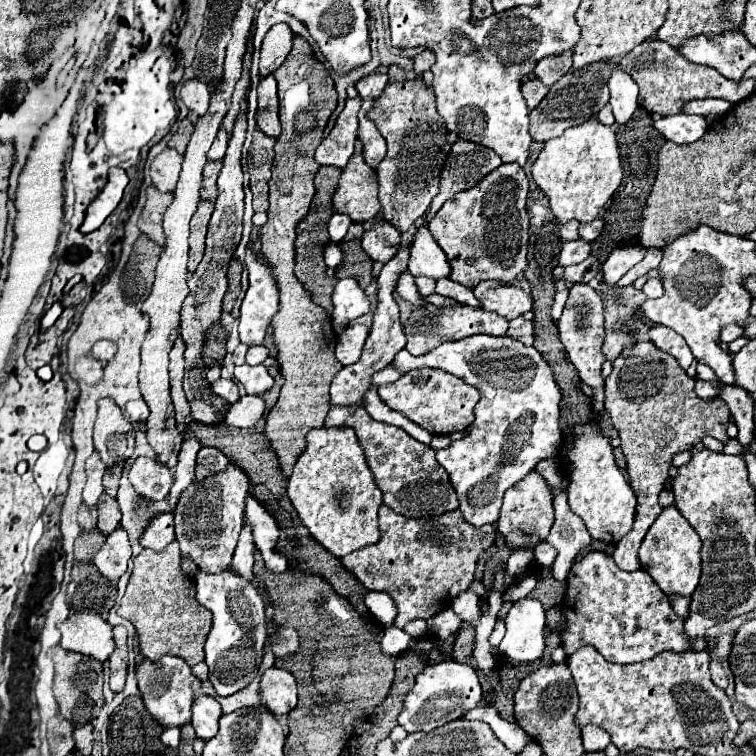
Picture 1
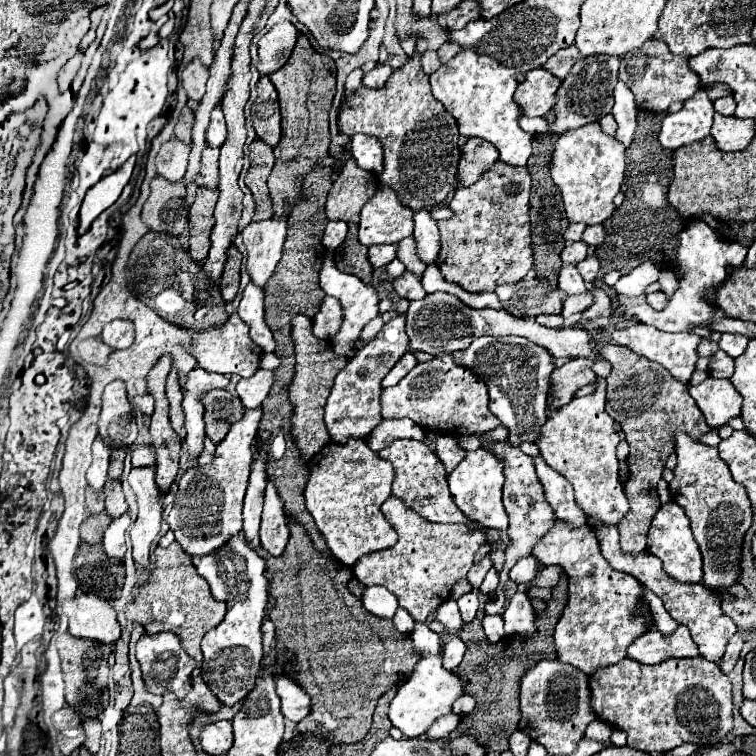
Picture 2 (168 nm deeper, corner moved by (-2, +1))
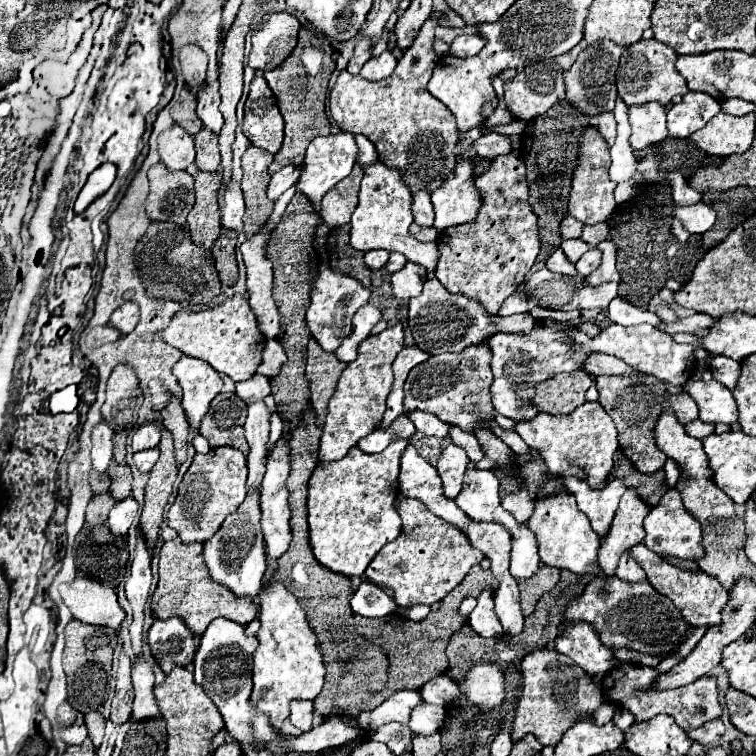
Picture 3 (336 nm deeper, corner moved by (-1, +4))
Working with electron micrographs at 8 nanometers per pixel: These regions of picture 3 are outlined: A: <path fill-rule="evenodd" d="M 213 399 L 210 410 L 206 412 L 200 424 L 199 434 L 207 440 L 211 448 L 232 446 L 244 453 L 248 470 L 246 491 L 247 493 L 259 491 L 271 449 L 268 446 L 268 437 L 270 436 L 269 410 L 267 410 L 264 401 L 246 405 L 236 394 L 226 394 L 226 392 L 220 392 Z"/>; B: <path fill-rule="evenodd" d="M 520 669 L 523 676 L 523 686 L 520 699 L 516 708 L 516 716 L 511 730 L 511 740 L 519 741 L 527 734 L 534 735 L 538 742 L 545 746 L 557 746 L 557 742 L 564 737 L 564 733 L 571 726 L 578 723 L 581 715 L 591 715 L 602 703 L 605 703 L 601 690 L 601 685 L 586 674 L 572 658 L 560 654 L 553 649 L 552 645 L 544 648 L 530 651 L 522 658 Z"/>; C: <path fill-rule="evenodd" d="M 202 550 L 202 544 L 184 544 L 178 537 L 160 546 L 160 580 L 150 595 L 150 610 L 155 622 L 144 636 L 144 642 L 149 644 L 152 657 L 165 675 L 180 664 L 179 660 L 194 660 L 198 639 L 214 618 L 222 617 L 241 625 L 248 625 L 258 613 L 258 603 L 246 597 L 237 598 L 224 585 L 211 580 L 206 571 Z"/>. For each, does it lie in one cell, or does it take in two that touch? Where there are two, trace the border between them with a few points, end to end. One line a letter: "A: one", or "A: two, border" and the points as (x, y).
A: two, border (247, 405), (243, 424), (244, 437), (248, 445), (246, 455)
B: one
C: two, border (155, 620), (177, 616), (197, 639)

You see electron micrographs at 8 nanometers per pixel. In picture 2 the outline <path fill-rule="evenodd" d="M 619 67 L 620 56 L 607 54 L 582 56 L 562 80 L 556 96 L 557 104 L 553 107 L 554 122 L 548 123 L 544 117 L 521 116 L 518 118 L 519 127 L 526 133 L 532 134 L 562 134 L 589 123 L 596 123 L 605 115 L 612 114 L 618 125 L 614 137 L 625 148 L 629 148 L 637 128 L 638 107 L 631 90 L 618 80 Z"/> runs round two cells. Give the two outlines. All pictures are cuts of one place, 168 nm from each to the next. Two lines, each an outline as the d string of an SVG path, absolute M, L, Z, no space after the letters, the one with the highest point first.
M599 54L582 56L573 65L558 90L557 104L553 107L554 122L548 123L544 117L518 118L518 125L526 133L557 133L583 127L589 123L600 121L605 115L612 114L614 90L617 86L620 56Z
M619 81L614 90L612 117L618 125L614 137L625 148L629 148L633 142L637 128L637 114L638 107L633 93L627 85Z

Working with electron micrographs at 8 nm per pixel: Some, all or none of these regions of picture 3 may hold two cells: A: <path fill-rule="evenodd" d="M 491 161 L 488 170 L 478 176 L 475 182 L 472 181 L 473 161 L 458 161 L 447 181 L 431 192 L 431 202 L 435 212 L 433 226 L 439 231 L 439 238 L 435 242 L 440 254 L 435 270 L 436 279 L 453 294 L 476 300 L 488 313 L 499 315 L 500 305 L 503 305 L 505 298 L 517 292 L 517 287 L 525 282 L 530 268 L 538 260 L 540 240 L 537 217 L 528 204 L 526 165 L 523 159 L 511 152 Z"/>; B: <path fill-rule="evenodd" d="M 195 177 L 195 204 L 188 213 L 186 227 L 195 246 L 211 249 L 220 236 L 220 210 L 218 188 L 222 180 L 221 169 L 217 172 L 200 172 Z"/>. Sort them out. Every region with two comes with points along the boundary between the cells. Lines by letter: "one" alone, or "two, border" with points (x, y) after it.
A: two, border (474, 182), (480, 196), (475, 216), (470, 221), (439, 232)
B: one

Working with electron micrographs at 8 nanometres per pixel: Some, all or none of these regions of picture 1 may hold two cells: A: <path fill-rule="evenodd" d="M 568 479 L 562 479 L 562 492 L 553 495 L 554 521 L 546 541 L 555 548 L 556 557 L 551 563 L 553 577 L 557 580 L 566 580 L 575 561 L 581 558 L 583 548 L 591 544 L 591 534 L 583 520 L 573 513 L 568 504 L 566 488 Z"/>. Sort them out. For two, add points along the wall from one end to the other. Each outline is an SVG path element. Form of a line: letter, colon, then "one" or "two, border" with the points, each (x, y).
A: one

